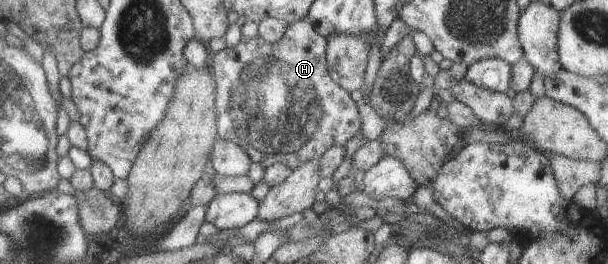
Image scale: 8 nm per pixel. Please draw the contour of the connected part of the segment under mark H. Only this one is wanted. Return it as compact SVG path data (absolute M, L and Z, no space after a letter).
M307 18L290 25L283 38L276 43L268 42L260 36L255 38L243 37L236 47L227 47L214 54L211 66L213 66L216 79L218 80L218 111L220 112L221 138L245 147L245 150L253 157L254 162L261 165L264 169L271 168L276 164L284 164L295 170L306 162L321 160L328 153L329 149L337 145L345 145L349 138L359 134L359 128L361 128L359 110L357 110L357 104L351 98L351 93L347 92L332 75L330 60L328 59L329 43L329 39L324 34L321 34L320 30L317 30L317 27L313 26L313 23Z

